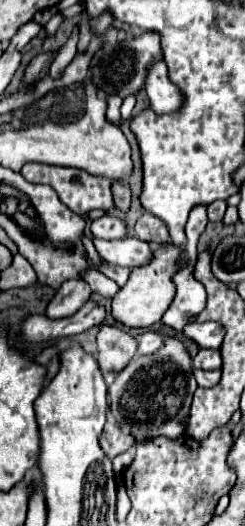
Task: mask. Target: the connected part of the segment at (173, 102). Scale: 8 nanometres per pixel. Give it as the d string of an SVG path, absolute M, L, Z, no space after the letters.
M163 60L155 62L145 78L145 90L151 102L151 108L157 114L169 114L181 108L183 96L179 94L179 88L171 84L167 76L167 64Z

